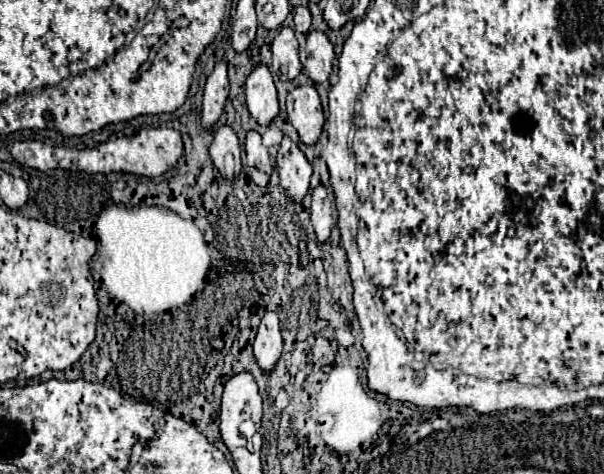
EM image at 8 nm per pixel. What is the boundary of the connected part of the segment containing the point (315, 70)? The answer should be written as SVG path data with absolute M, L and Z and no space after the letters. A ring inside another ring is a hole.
M311 29L307 33L307 53L309 55L305 63L305 73L315 83L327 81L329 75L333 73L333 59L335 59L333 43L329 41L329 37L323 31Z

